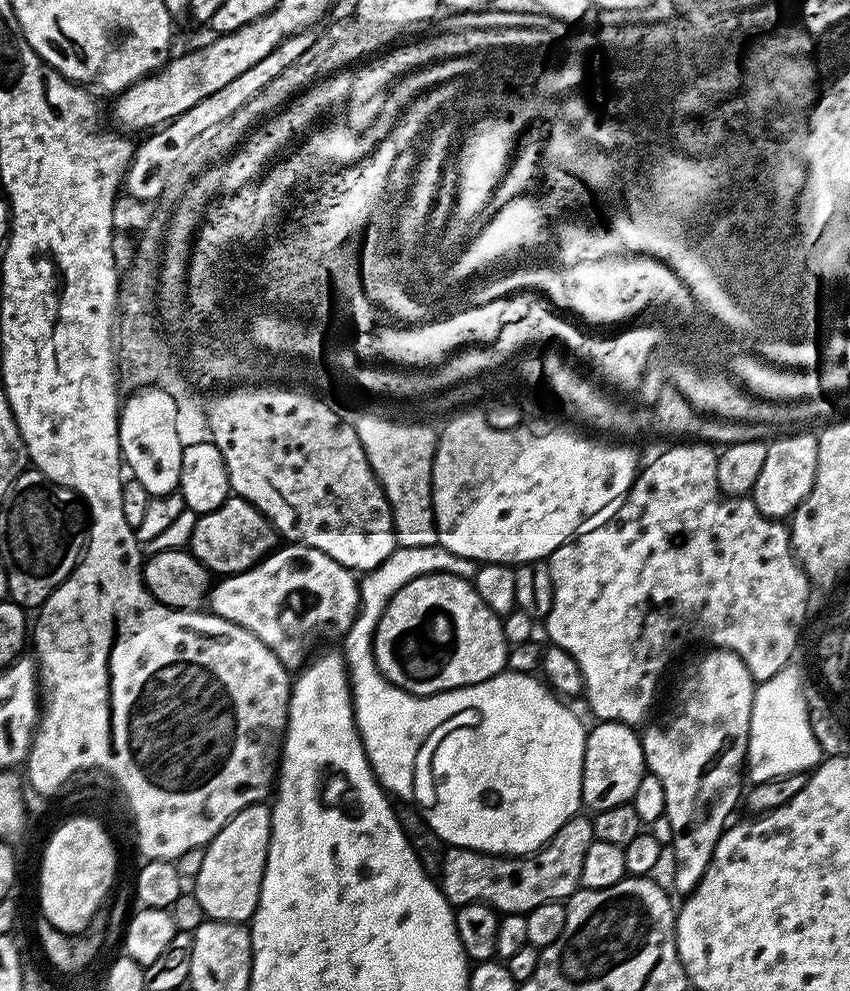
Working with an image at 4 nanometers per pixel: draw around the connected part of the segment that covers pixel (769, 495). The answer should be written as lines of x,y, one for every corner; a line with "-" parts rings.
800,432
797,436
784,436
781,440
774,440
768,444
766,463
762,466
762,471
758,473
758,482
754,482
750,498
758,506
758,510
762,510
762,514
766,514
772,520
783,521
785,518
791,517
792,513
796,511
796,507
803,502
806,494
810,494
810,490
814,486
818,466
818,439
815,435
807,436
806,433

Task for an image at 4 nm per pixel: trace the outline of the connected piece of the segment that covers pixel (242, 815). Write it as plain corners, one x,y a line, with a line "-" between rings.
261,802
246,806
246,810
238,810
238,814
234,814
234,818
230,818
230,822
226,822
226,826
222,826
206,845
202,870
194,879
194,895
207,919
244,924
256,915
271,833
272,809

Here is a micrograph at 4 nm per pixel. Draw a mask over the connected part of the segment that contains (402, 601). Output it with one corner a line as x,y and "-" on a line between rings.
445,572
426,574
414,578
414,582
406,582
406,586
402,586
402,590
390,598
390,606
386,606
382,622
378,622
372,645
380,673
394,686
416,696
433,696
439,692
486,682
500,675
508,663
510,647
506,642
503,619
496,616
494,610
482,602
482,598
478,598
475,583

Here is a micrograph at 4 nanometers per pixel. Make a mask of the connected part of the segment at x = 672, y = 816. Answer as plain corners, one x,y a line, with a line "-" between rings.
712,648
705,652
708,653
697,662
696,669
685,678
684,685
676,696
676,709
673,710
672,717
665,724
649,723
643,729
645,732
642,732
647,771
656,776
658,782
662,782
662,790
666,794
664,815
668,817
673,830
670,851
676,859
672,884
680,894
696,889
702,874
706,874
714,846
718,846
718,838
729,823
728,815
741,803
740,776
742,780
748,758
750,714
756,693
756,684
750,670
746,670
746,662
742,662
738,654
727,652
724,648

